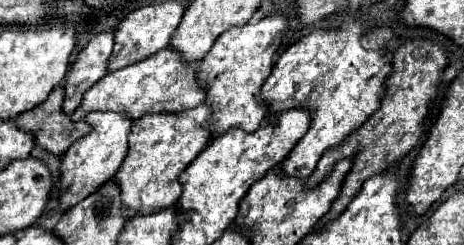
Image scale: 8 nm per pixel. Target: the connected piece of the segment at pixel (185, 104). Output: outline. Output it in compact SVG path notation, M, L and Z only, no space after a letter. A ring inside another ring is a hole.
M174 47L104 75L82 99L82 105L70 115L74 121L90 111L126 111L132 119L140 119L150 111L184 111L206 99L206 87L198 79L198 63L188 63Z

